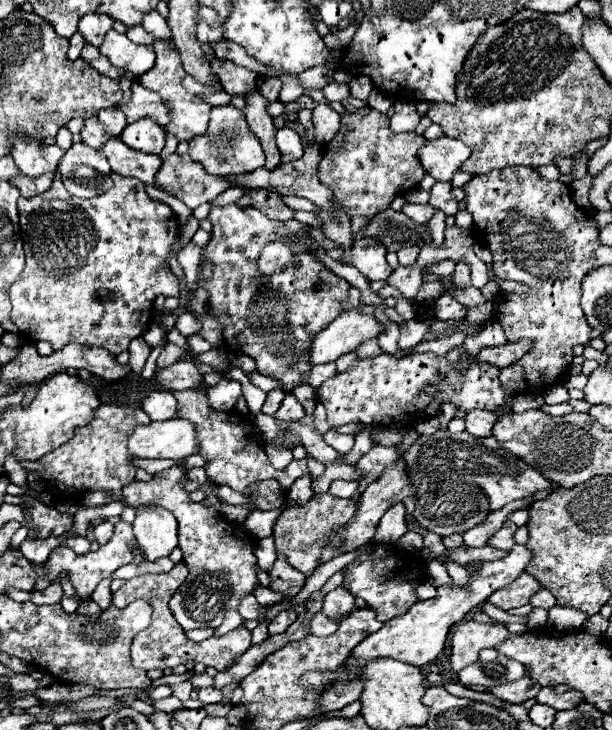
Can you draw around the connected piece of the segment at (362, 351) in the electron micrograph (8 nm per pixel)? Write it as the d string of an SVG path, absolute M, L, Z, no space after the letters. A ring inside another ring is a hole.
M374 338L374 340L362 342L362 344L356 348L356 354L358 354L358 358L368 358L368 356L382 354L382 348L378 346L378 342L376 342L376 338Z

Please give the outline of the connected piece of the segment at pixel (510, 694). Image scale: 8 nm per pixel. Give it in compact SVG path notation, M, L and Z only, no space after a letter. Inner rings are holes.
M528 676L516 680L516 682L508 682L508 684L500 684L492 688L492 694L496 698L500 698L506 704L524 704L530 698L536 698L540 690L540 684Z

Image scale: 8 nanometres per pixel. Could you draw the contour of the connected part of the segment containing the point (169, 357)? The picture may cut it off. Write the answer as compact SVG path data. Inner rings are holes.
M168 342L166 348L162 350L162 354L158 356L158 366L164 368L164 366L168 366L168 364L174 364L174 362L178 362L182 356L184 356L184 350L182 350L180 346Z

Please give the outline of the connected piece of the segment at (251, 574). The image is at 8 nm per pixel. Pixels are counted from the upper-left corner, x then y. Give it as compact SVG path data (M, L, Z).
M172 466L160 474L152 482L134 482L128 484L122 492L122 502L130 506L138 506L144 502L154 502L166 510L170 510L180 528L178 528L178 548L184 554L184 564L190 568L186 582L176 590L170 600L170 610L178 624L188 632L192 628L218 628L228 610L236 610L240 600L252 592L258 584L254 570L254 544L250 534L240 526L224 520L214 506L206 506L200 502L192 502L190 494L182 490L182 484L188 482L184 466Z

